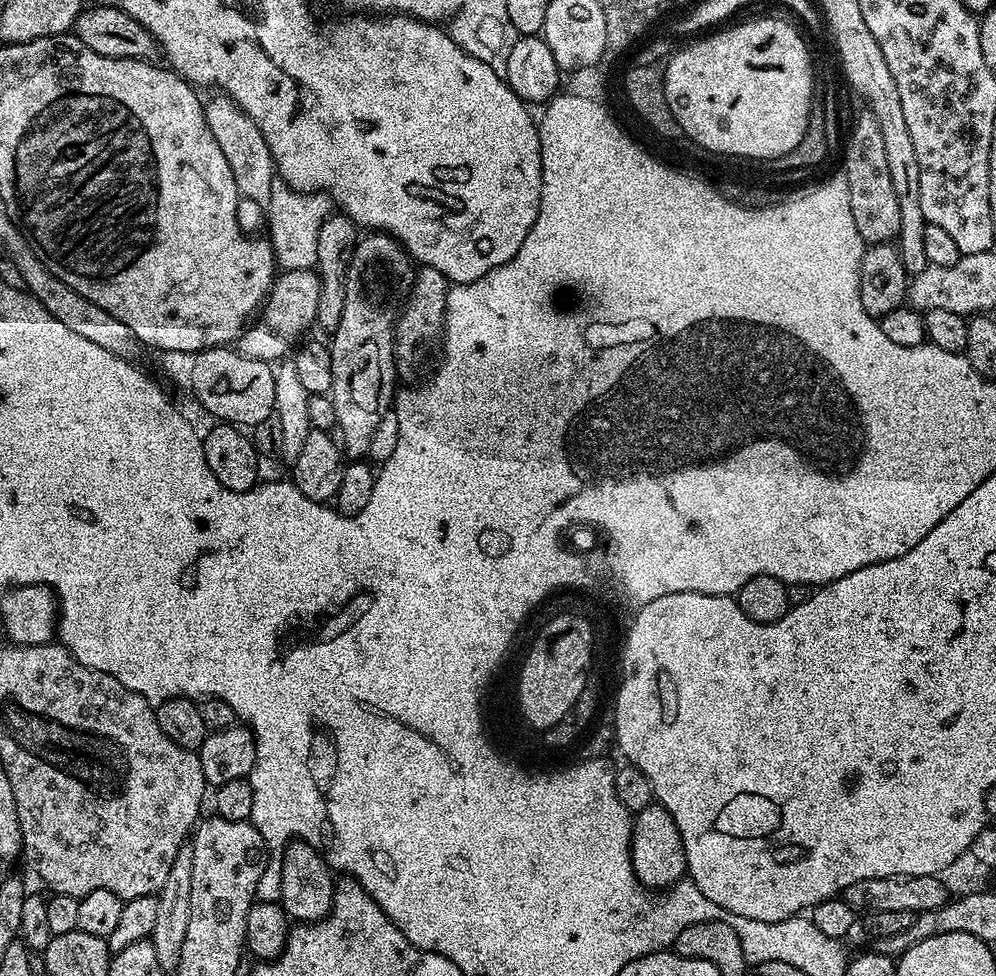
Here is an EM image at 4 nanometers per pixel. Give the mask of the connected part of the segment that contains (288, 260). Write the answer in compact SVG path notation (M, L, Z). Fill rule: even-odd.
M276 182L270 190L266 212L266 236L272 242L277 265L286 272L311 269L318 256L318 230L322 230L322 222L334 212L332 199L325 192L295 192L288 184Z

